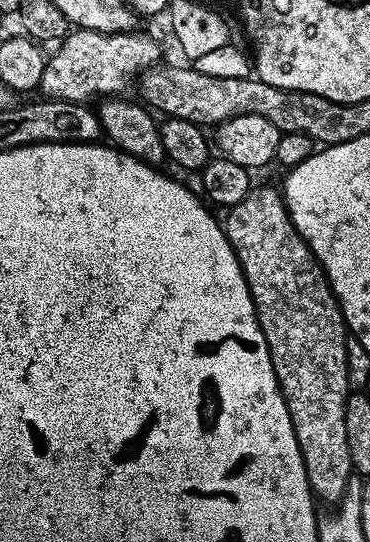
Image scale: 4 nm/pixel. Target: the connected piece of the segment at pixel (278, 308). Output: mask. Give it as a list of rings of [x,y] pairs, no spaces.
[[[255,185],[240,204],[225,211],[226,239],[236,252],[254,301],[278,387],[292,416],[310,493],[319,503],[337,504],[352,477],[344,428],[346,399],[352,393],[346,363],[348,327],[318,257],[296,232],[285,197],[274,190]]]

